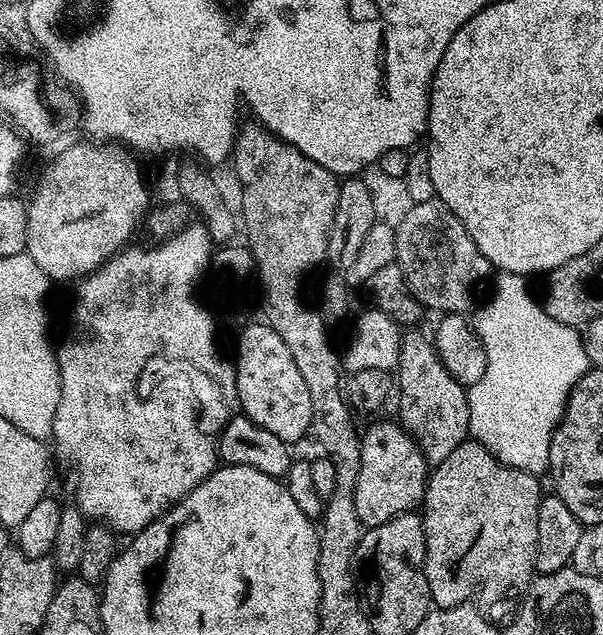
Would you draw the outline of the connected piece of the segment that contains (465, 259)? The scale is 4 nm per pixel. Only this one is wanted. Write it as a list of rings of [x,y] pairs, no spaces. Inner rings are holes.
[[[435,197],[418,200],[395,227],[394,243],[393,257],[403,273],[405,284],[426,310],[438,309],[441,315],[465,315],[470,312],[469,308],[474,308],[473,293],[469,288],[479,284],[491,266],[479,247],[475,247],[471,235],[467,235],[463,223],[445,204]]]

